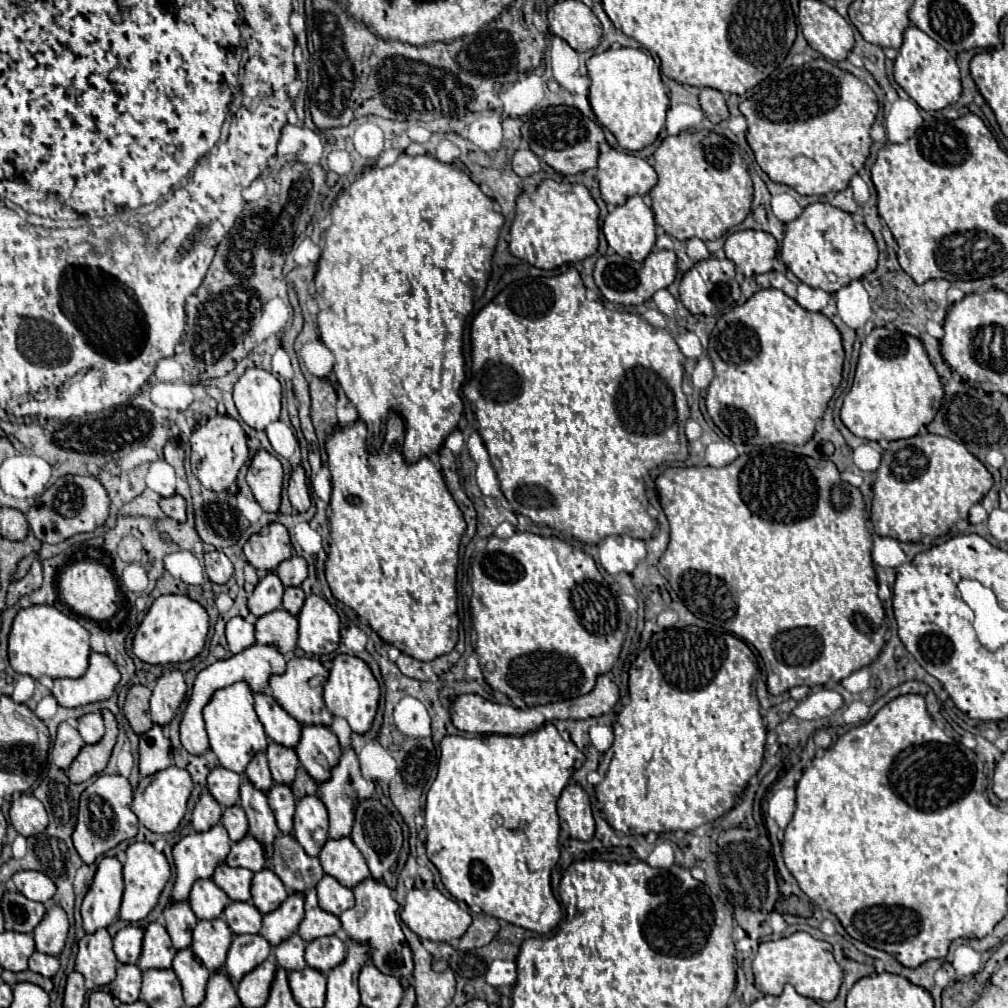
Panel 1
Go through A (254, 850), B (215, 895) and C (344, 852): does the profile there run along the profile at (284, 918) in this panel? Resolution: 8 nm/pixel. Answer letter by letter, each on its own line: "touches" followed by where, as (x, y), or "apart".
A: apart
B: apart
C: apart

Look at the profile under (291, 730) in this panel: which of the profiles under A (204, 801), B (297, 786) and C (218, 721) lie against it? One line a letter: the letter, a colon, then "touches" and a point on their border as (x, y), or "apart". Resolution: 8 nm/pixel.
A: apart
B: apart
C: touches (258, 717)

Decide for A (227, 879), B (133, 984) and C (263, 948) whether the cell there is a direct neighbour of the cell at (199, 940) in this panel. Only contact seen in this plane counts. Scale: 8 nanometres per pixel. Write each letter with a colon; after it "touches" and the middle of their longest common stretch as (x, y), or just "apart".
A: apart
B: apart
C: touches (227, 950)

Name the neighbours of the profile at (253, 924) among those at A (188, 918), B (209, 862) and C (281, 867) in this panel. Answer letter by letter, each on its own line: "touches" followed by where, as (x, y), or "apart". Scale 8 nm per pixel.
A: apart
B: apart
C: apart

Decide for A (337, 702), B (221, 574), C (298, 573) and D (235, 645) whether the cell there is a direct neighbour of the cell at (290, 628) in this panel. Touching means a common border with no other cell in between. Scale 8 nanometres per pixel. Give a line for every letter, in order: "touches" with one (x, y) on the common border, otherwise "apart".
A: apart
B: apart
C: apart
D: touches (253, 631)

